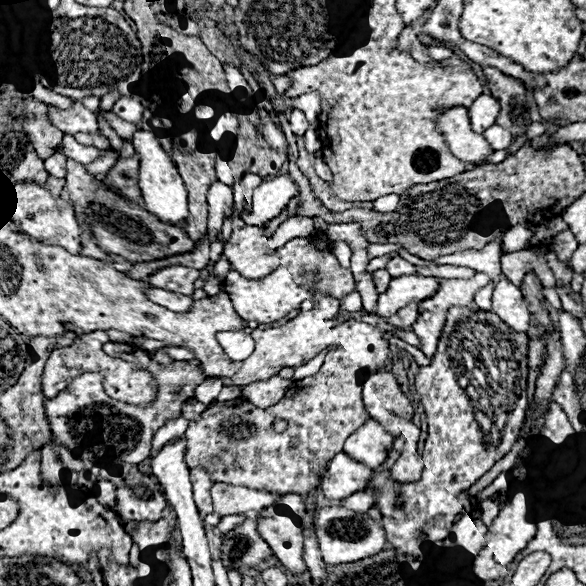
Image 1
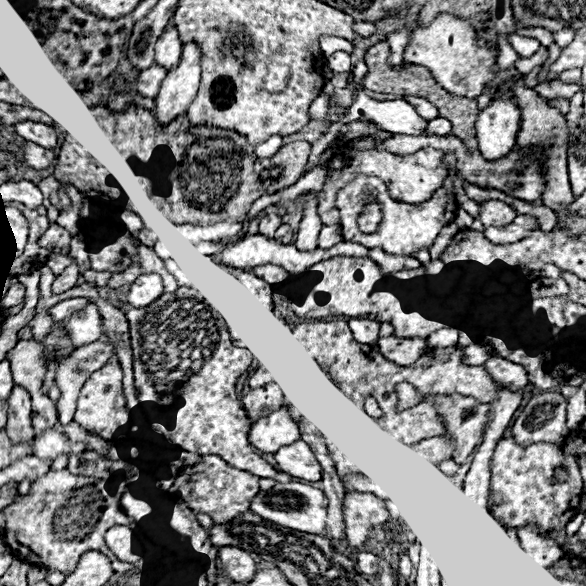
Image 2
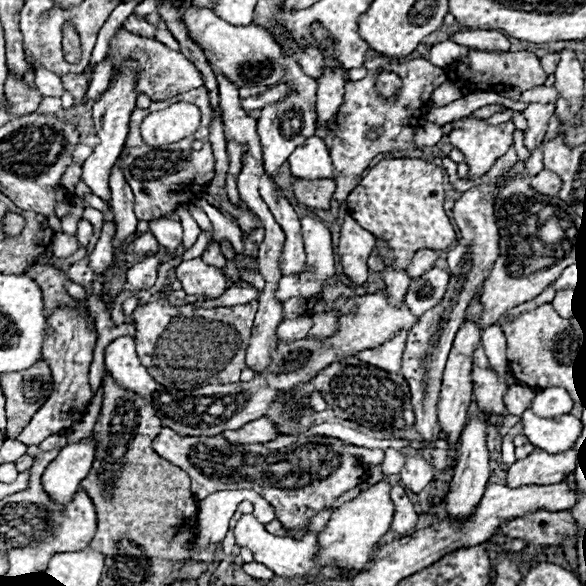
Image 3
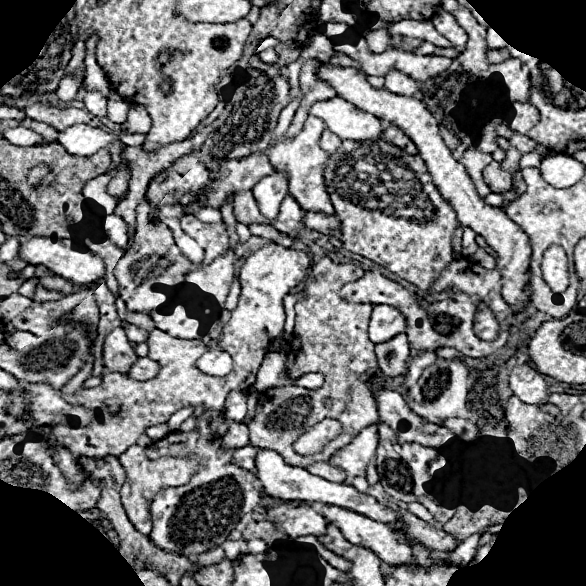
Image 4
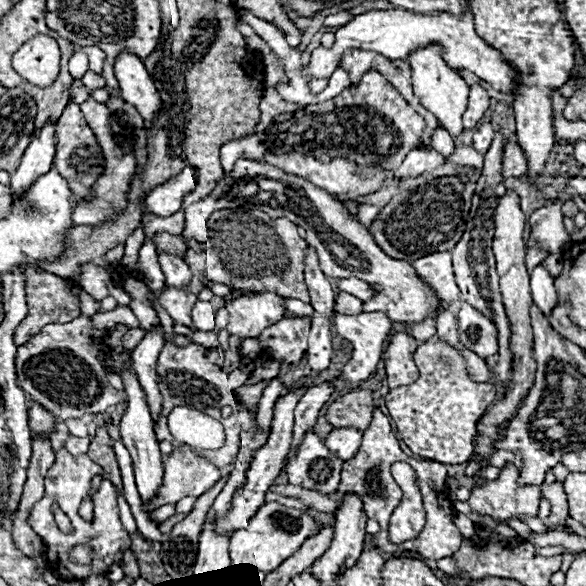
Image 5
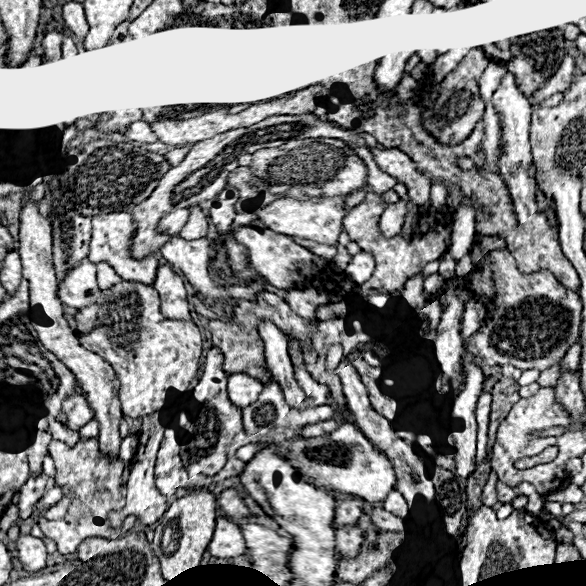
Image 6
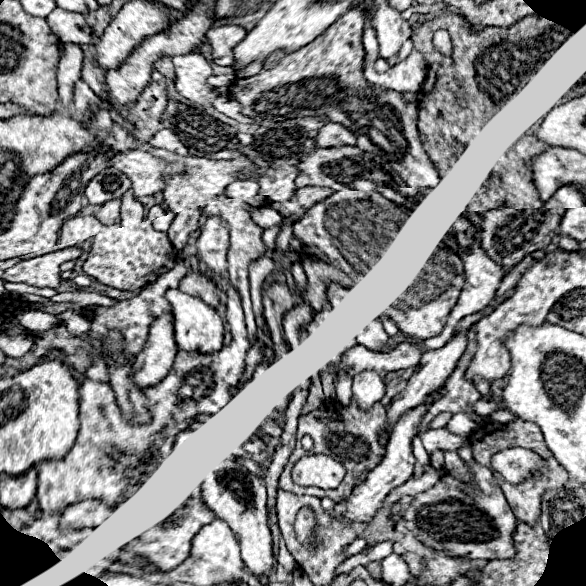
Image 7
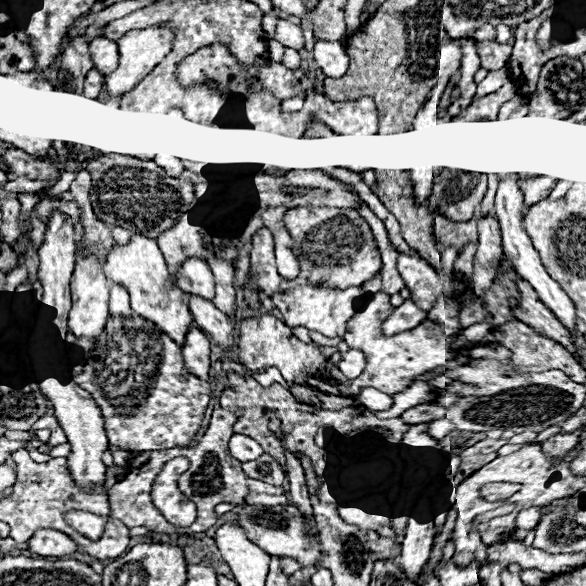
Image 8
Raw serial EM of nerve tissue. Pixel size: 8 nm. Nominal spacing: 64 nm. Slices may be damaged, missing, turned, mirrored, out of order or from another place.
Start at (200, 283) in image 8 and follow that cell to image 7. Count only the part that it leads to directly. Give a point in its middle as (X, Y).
(243, 191)

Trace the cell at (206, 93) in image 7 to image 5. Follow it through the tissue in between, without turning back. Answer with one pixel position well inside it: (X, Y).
(481, 139)

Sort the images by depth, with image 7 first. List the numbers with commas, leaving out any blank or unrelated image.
7, 3, 5, 6, 8, 4, 1, 2

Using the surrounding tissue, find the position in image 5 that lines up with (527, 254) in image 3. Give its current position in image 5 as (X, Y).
(567, 389)

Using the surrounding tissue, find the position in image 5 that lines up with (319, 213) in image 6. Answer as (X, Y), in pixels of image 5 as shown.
(243, 299)

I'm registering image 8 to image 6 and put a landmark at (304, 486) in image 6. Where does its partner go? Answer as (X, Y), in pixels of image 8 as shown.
(256, 544)

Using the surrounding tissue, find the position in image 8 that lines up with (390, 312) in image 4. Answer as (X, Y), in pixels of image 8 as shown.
(234, 445)

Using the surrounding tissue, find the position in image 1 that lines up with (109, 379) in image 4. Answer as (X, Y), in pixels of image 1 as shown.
(144, 282)

